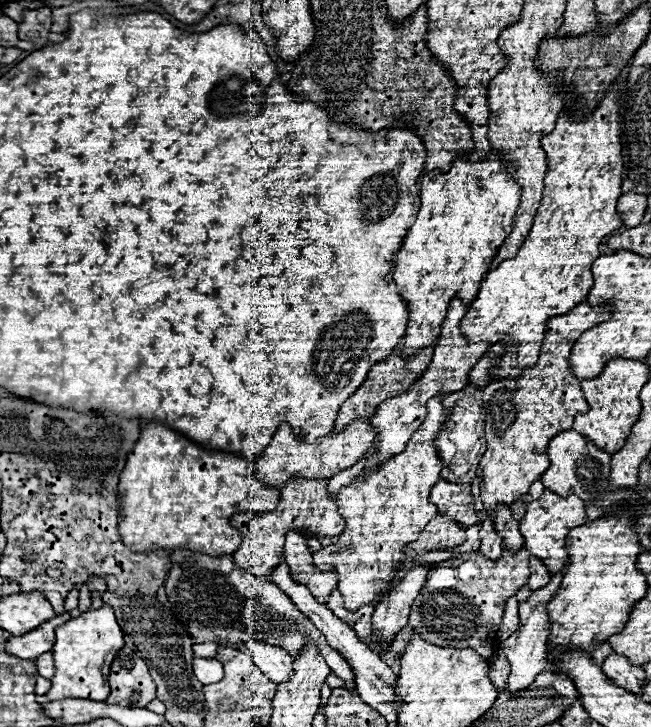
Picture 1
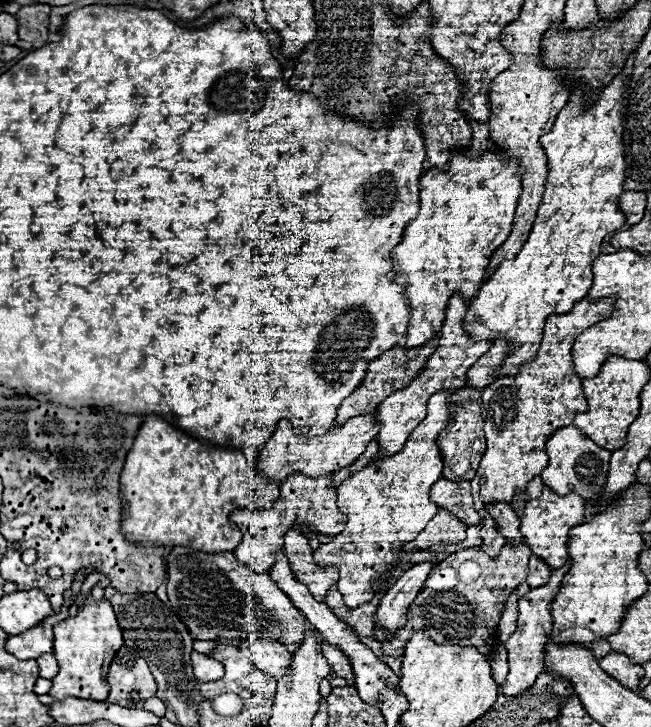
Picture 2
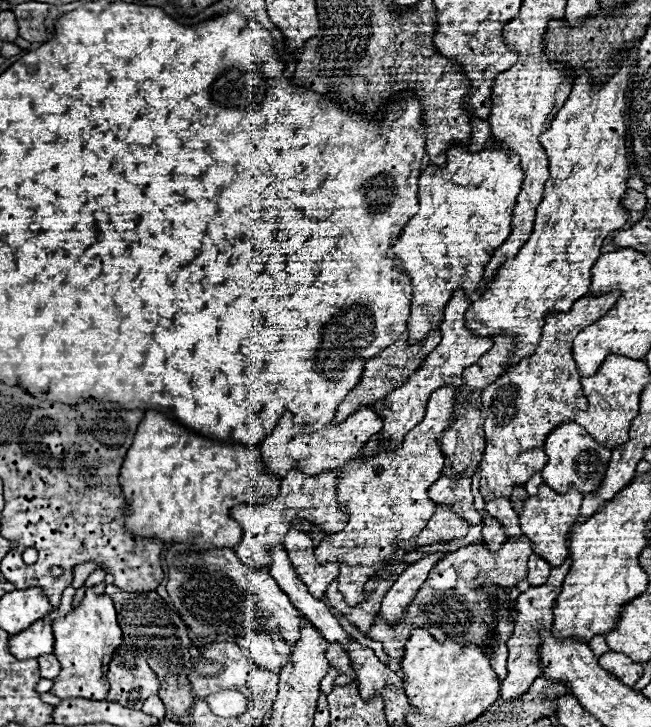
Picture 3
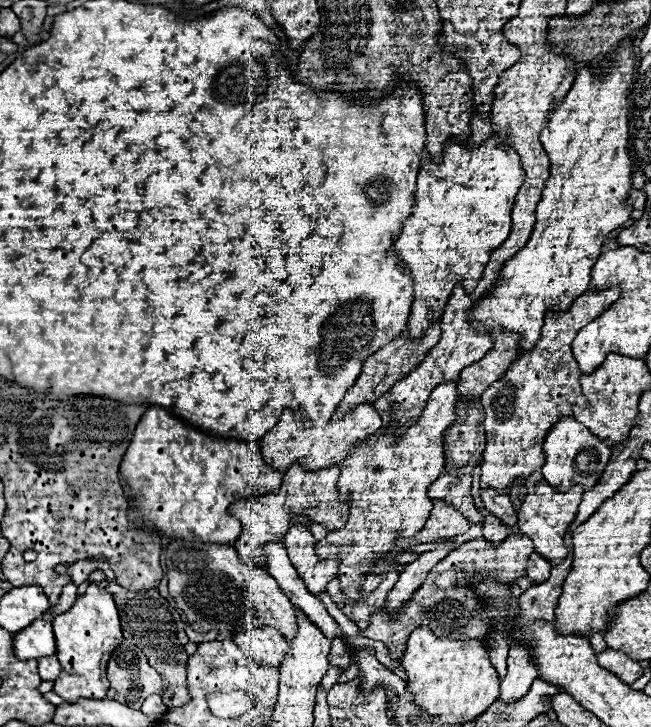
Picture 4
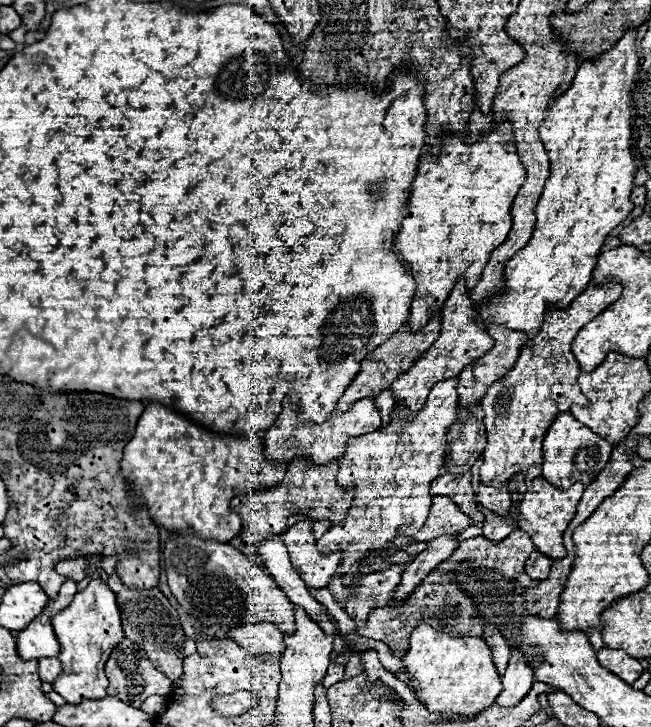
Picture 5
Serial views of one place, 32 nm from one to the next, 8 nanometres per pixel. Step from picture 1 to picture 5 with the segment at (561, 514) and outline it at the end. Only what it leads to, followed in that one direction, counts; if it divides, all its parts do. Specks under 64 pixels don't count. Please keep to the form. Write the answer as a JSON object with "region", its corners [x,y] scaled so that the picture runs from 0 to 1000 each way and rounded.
{"region":[[[823,657],[817,671],[805,680],[805,688],[799,693],[799,707],[796,707],[796,726],[805,726],[805,732],[811,732],[811,737],[817,737],[823,757],[836,759],[836,765],[848,765],[848,770],[863,770],[869,765],[863,737],[885,707],[885,693],[891,691],[897,671],[900,671],[897,666],[885,663],[873,674],[857,674],[836,657]]]}

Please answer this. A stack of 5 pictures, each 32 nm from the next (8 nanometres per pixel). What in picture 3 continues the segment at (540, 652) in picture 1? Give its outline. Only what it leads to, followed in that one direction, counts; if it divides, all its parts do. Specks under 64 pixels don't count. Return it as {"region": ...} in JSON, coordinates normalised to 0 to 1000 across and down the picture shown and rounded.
{"region":[[[873,768],[857,781],[848,781],[848,790],[845,790],[839,803],[817,806],[811,814],[799,817],[799,823],[793,828],[799,845],[793,850],[790,872],[777,883],[777,889],[780,889],[780,930],[774,933],[771,944],[768,944],[768,957],[777,960],[777,963],[790,963],[790,960],[802,957],[805,952],[811,952],[817,938],[829,930],[829,900],[826,900],[826,894],[829,894],[829,867],[848,861],[848,834],[854,828],[854,820],[860,817],[863,798],[869,795],[869,790],[876,784],[876,776],[879,776],[879,768]]]}

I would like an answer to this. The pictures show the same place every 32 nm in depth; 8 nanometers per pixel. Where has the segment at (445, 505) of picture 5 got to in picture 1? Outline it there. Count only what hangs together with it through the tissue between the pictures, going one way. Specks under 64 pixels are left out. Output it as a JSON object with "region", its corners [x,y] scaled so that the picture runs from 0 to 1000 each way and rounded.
{"region":[[[673,707],[667,715],[661,715],[661,721],[645,735],[645,740],[621,754],[621,759],[627,768],[636,768],[642,762],[654,762],[654,759],[667,759],[667,757],[700,754],[700,751],[713,748],[713,743],[716,743],[713,729],[716,726],[710,726],[697,715]]]}

